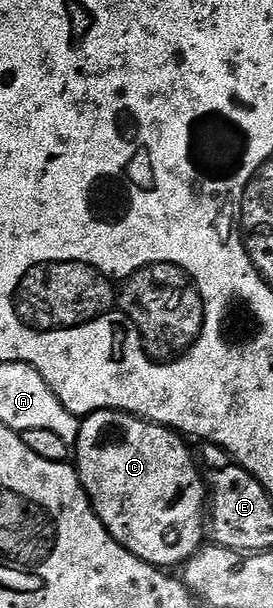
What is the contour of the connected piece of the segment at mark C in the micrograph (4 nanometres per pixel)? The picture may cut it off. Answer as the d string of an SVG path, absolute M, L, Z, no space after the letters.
M100 409L81 421L75 446L77 474L103 527L131 555L158 567L184 566L202 549L207 537L207 517L201 514L207 509L207 485L205 489L202 466L185 441L182 434L167 425L157 425L119 409Z

